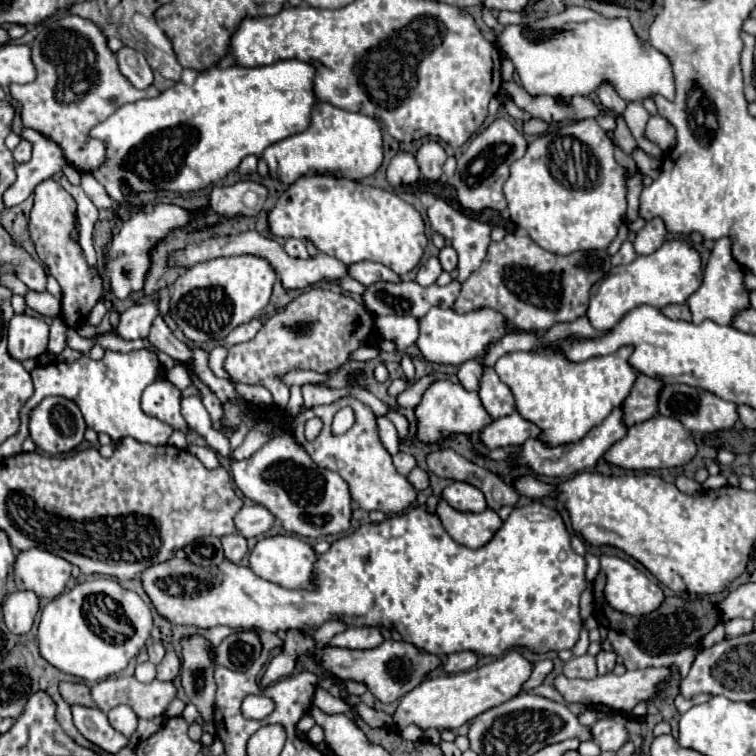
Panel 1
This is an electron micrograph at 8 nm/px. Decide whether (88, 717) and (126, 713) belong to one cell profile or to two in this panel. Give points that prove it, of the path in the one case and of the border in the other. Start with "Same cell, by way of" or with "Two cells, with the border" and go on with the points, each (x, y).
Two cells, with the border (107, 713), (108, 720), (110, 721), (112, 728), (115, 728), (116, 730), (118, 730), (118, 732), (122, 732), (124, 736), (131, 737)

